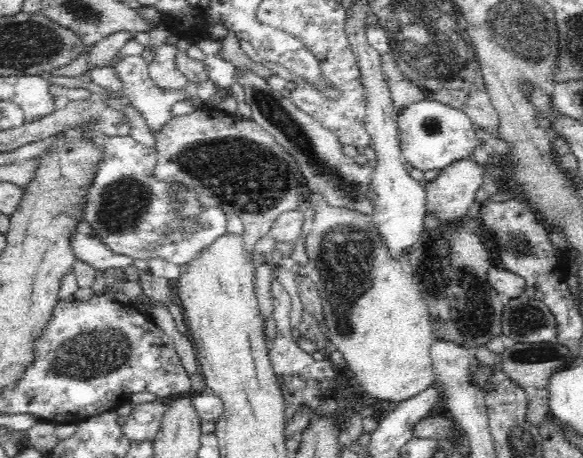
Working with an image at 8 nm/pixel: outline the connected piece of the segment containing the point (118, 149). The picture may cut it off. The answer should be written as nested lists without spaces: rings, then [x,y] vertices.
[[[93,133],[92,139],[106,149],[106,157],[100,164],[100,169],[95,175],[94,185],[87,193],[85,203],[85,221],[91,223],[93,230],[114,253],[127,255],[132,259],[163,259],[184,267],[191,260],[196,259],[199,253],[207,250],[223,235],[228,235],[228,216],[220,207],[211,206],[205,202],[205,209],[199,215],[197,221],[181,219],[173,213],[175,199],[171,197],[171,189],[165,181],[157,181],[153,178],[153,169],[157,163],[157,155],[153,149],[137,143],[135,139],[126,137],[107,137],[104,134]]]

